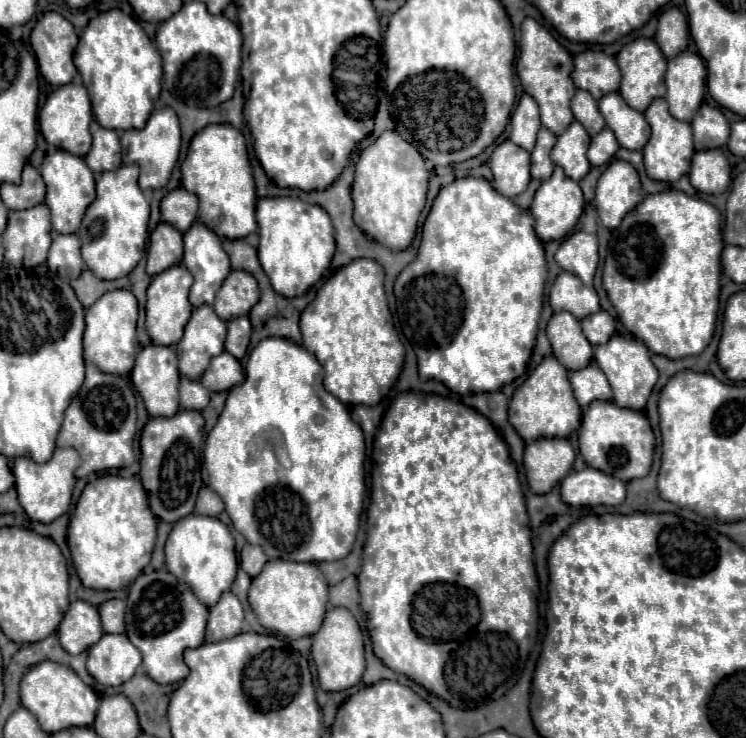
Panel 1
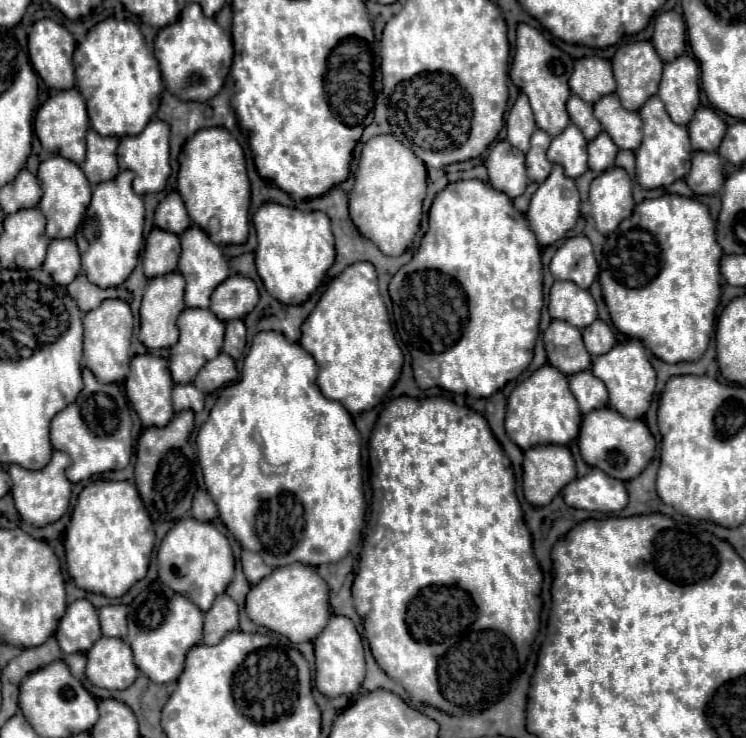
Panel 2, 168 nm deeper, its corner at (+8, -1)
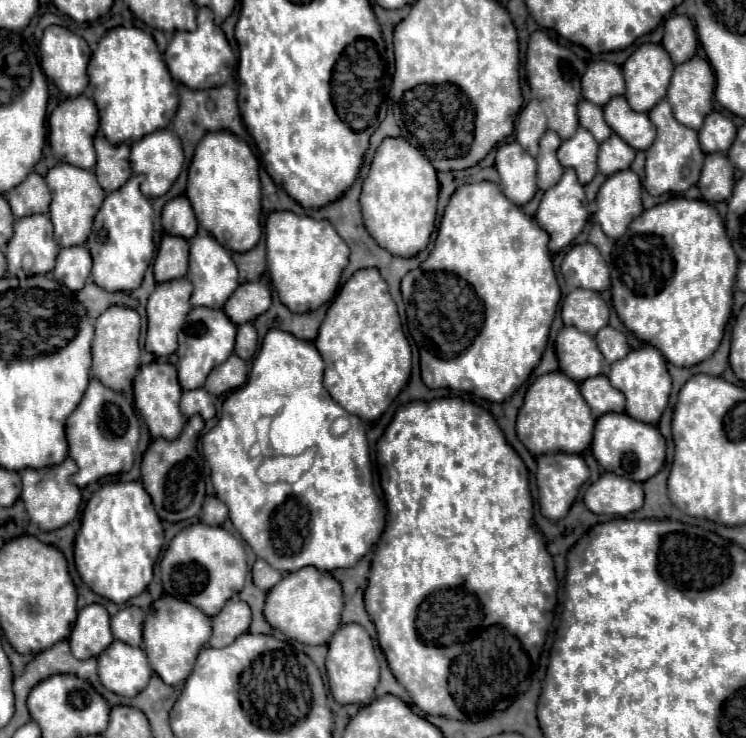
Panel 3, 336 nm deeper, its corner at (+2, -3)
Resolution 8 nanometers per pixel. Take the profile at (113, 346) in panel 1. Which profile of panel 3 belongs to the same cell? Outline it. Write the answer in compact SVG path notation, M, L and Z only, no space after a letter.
M112 305L96 319L96 335L92 341L92 375L102 381L108 389L126 391L132 387L134 373L140 367L140 315L134 309Z

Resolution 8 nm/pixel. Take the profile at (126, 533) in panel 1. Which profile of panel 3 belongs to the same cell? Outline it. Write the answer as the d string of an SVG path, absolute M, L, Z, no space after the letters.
M140 481L106 483L88 499L82 513L82 527L74 543L74 565L82 581L98 595L126 603L138 597L152 581L154 563L162 551L164 531L150 495Z

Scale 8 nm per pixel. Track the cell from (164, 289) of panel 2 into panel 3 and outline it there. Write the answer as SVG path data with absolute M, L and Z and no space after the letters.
M174 279L156 285L154 293L148 297L146 313L148 313L148 333L146 333L146 351L154 355L170 355L178 349L178 329L182 329L182 321L186 313L192 309L190 305L192 285L188 279Z

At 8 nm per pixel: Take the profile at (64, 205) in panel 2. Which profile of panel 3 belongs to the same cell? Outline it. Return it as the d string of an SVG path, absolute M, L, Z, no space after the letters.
M58 163L48 171L46 183L52 193L50 219L54 225L54 239L58 241L60 247L84 245L86 237L90 235L90 225L94 219L94 213L98 213L98 209L104 201L104 195L106 195L102 191L102 187L98 185L94 173L88 169L74 167L70 163Z

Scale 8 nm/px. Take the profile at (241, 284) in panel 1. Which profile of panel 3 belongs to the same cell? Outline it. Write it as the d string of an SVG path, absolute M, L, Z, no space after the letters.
M262 281L254 283L242 283L226 301L224 313L236 323L248 323L254 321L258 315L262 315L272 303L268 285Z

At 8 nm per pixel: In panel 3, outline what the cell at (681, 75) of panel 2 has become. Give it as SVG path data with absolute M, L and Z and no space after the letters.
M700 57L676 65L668 87L668 103L672 105L674 117L690 127L700 129L704 117L712 111L714 95L714 71L710 63Z

